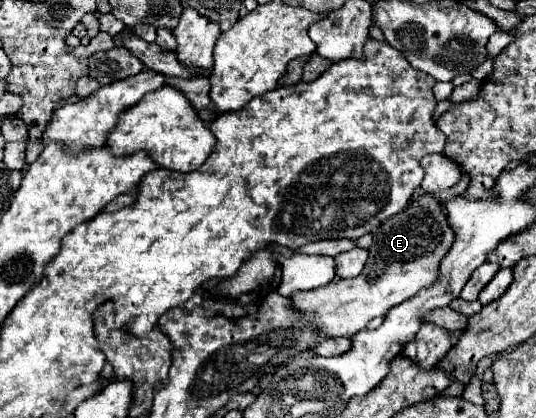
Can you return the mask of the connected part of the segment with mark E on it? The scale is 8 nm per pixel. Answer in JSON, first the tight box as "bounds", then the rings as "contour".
{"bounds":[292,195,454,337],"contour":[[[418,195],[402,213],[396,213],[390,217],[390,221],[384,221],[378,227],[360,277],[294,293],[292,303],[314,321],[318,331],[330,337],[352,337],[374,317],[384,317],[392,307],[408,301],[420,289],[436,285],[440,277],[440,263],[450,251],[452,243],[454,231],[448,225],[442,203],[434,195]]]}

